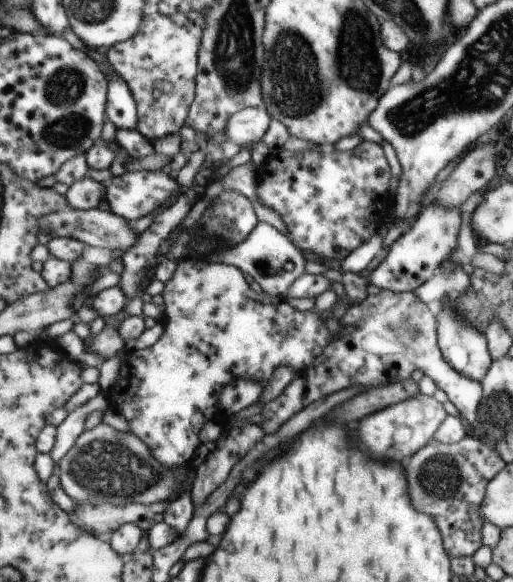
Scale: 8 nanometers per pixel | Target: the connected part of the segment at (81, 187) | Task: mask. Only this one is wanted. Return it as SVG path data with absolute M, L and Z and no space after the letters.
M89 176L75 183L66 194L66 199L74 210L93 210L101 205L103 199L107 201L107 195L106 183L99 183Z

